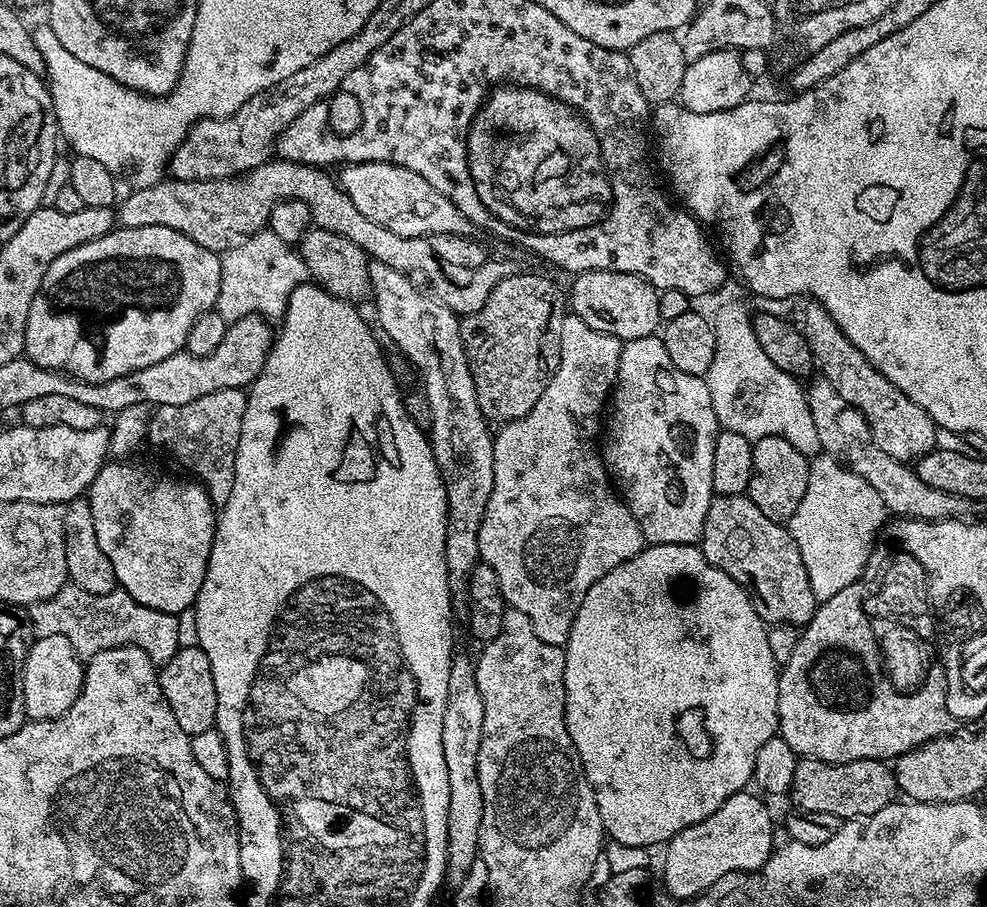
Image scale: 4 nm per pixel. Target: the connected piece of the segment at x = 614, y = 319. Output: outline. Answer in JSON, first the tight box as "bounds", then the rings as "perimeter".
{"bounds":[570,270,661,342],"perimeter":[[[610,270],[581,272],[573,280],[576,281],[572,284],[570,308],[574,315],[586,322],[586,326],[594,326],[594,330],[617,336],[621,342],[646,338],[661,327],[658,310],[660,292],[649,280],[643,280],[634,274]]]}

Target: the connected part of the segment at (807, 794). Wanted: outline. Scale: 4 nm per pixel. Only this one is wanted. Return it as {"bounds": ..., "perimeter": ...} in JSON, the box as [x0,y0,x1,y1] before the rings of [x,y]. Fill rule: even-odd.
{"bounds":[791,759,897,821],"perimeter":[[[801,759],[794,770],[791,802],[802,810],[834,814],[840,821],[878,814],[897,799],[895,771],[883,760],[855,760],[845,764],[827,764],[821,760]]]}

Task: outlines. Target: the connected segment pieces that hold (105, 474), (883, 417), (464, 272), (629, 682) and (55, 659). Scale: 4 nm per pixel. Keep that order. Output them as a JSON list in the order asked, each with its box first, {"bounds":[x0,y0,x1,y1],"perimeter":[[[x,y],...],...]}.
[{"bounds":[86,462,217,612],"perimeter":[[[132,462],[105,463],[88,487],[86,499],[90,514],[94,514],[98,546],[114,566],[117,585],[130,598],[163,612],[189,611],[206,578],[217,509],[204,485],[195,479],[159,476],[128,463]]]},{"bounds":[802,303,936,462],"perimeter":[[[809,303],[804,312],[802,331],[812,351],[812,358],[819,375],[834,382],[834,390],[846,398],[850,406],[854,406],[864,416],[864,422],[870,426],[870,434],[890,458],[905,462],[915,462],[936,447],[936,423],[918,406],[918,402],[910,402],[890,378],[878,374],[870,362],[866,362],[866,354],[842,334],[838,322],[830,318],[830,314],[821,304]]]},{"bounds":[118,158,517,318],"perimeter":[[[273,158],[267,164],[251,168],[249,172],[241,172],[239,176],[228,176],[225,180],[161,178],[157,184],[145,188],[133,187],[133,192],[125,200],[123,197],[119,201],[118,224],[122,228],[169,227],[198,242],[198,246],[206,246],[206,250],[223,254],[232,247],[234,238],[248,237],[263,229],[269,223],[271,211],[280,202],[301,200],[309,207],[311,223],[315,227],[334,230],[334,234],[350,238],[350,242],[357,244],[372,260],[378,260],[386,266],[394,266],[394,270],[419,278],[436,299],[441,300],[451,312],[461,318],[482,310],[494,286],[498,286],[502,278],[517,272],[517,265],[496,258],[489,258],[482,266],[473,268],[445,268],[434,254],[427,238],[406,238],[394,234],[394,230],[386,230],[386,226],[378,226],[378,222],[370,222],[366,214],[358,214],[358,206],[350,202],[339,183],[333,177],[331,180],[324,172],[327,171],[320,166],[295,164],[289,160]]]},{"bounds":[563,544,780,850],"perimeter":[[[648,544],[634,558],[614,566],[610,574],[598,578],[598,582],[586,590],[586,598],[582,598],[578,614],[574,614],[574,626],[570,626],[570,638],[563,649],[566,658],[566,730],[578,750],[584,776],[594,790],[605,833],[615,843],[649,850],[655,849],[655,844],[667,845],[682,830],[702,822],[702,818],[710,818],[710,814],[714,814],[726,798],[749,787],[759,748],[777,735],[780,726],[780,674],[774,654],[770,654],[768,628],[758,610],[754,610],[748,591],[738,586],[730,574],[709,564],[699,547],[691,544]]]},{"bounds":[20,634,84,720],"perimeter":[[[62,634],[36,636],[28,645],[28,657],[20,675],[25,717],[28,720],[53,720],[66,714],[82,690],[84,669],[81,657],[76,655],[74,646],[70,646],[70,638]]]}]

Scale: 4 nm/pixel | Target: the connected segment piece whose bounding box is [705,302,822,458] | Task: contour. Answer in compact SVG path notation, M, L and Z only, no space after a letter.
M726 302L712 314L711 321L715 350L705 380L719 427L742 434L753 443L764 437L786 438L809 458L821 453L818 430L814 427L803 385L797 377L786 374L767 357L753 332L751 315L745 306L740 302Z

